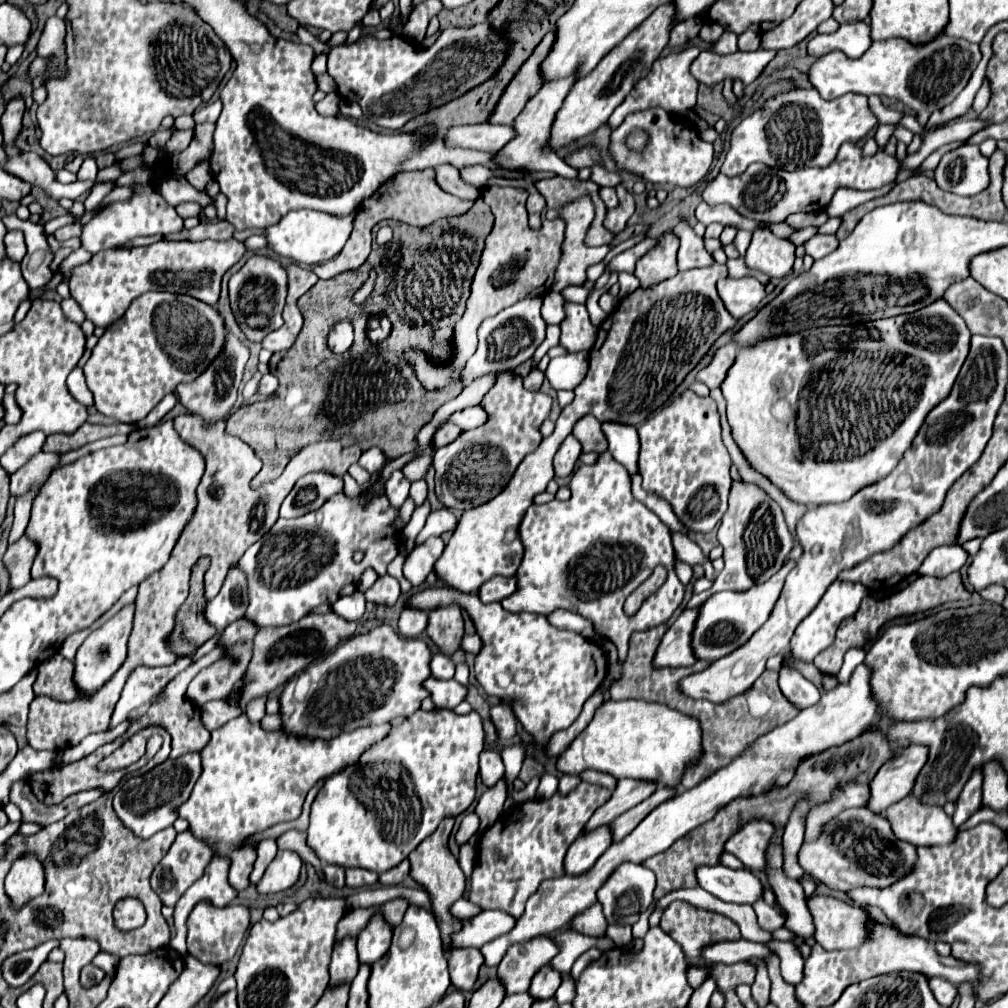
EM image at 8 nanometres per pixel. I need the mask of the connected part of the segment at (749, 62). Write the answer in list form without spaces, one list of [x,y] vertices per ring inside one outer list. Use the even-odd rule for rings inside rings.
[[[755,50],[755,52],[735,52],[729,56],[717,56],[713,52],[701,52],[693,64],[691,74],[697,82],[713,86],[725,78],[739,78],[745,86],[755,82],[763,68],[775,58],[775,50]]]

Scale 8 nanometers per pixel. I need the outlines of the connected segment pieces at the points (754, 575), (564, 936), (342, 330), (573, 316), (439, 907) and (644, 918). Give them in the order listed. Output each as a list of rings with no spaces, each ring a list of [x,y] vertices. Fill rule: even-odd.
[[[733,482],[729,508],[717,530],[717,540],[723,546],[725,568],[715,578],[711,592],[721,592],[721,590],[741,592],[745,588],[751,588],[753,584],[769,580],[783,566],[787,554],[795,544],[795,538],[789,532],[777,502],[773,502],[757,486],[743,482]]]
[[[563,930],[563,932],[555,934],[555,940],[559,944],[559,954],[551,960],[551,964],[561,974],[570,973],[571,966],[577,960],[577,956],[583,954],[589,946],[597,946],[603,952],[605,952],[605,948],[613,946],[613,942],[609,942],[607,936],[605,938],[593,938],[593,936],[573,932],[573,930]]]
[[[347,320],[337,322],[335,326],[331,326],[329,336],[327,336],[327,348],[333,354],[343,354],[345,350],[349,350],[353,344],[353,326]]]
[[[567,302],[565,312],[567,312],[567,318],[561,324],[559,346],[563,346],[569,354],[591,350],[597,340],[597,330],[591,324],[585,306]]]
[[[445,820],[445,824],[441,824],[441,828],[437,828],[437,832],[433,832],[433,836],[429,836],[429,840],[423,840],[419,846],[417,846],[417,852],[411,852],[409,854],[409,860],[411,860],[411,878],[421,884],[429,898],[431,898],[431,908],[435,912],[435,918],[437,918],[437,924],[439,924],[439,930],[441,930],[441,938],[443,938],[443,946],[445,946],[445,954],[449,956],[451,952],[451,936],[455,932],[461,930],[463,922],[459,918],[455,918],[449,908],[453,906],[453,902],[457,902],[463,892],[465,892],[465,884],[463,884],[463,870],[459,868],[459,862],[457,858],[449,852],[449,846],[447,846],[447,838],[451,834],[451,828],[453,828],[455,820]]]
[[[654,899],[649,908],[641,913],[639,922],[633,926],[633,936],[635,936],[635,938],[643,938],[643,936],[645,936],[645,932],[647,932],[647,928],[649,928],[649,916],[655,909],[656,903],[657,900]]]

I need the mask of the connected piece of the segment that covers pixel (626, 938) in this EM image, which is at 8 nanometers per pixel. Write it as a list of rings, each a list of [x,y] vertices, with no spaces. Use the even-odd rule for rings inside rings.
[[[619,924],[607,926],[607,936],[609,936],[615,944],[621,944],[621,946],[629,946],[629,944],[633,942],[631,926],[619,926]]]

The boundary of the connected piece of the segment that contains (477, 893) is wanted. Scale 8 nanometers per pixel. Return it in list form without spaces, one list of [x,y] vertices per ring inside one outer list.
[[[581,782],[567,796],[555,792],[547,800],[529,800],[511,806],[495,824],[485,828],[477,840],[477,860],[471,872],[469,900],[483,910],[503,910],[521,916],[525,902],[547,878],[565,876],[565,854],[569,844],[585,830],[593,812],[603,806],[611,790]]]

